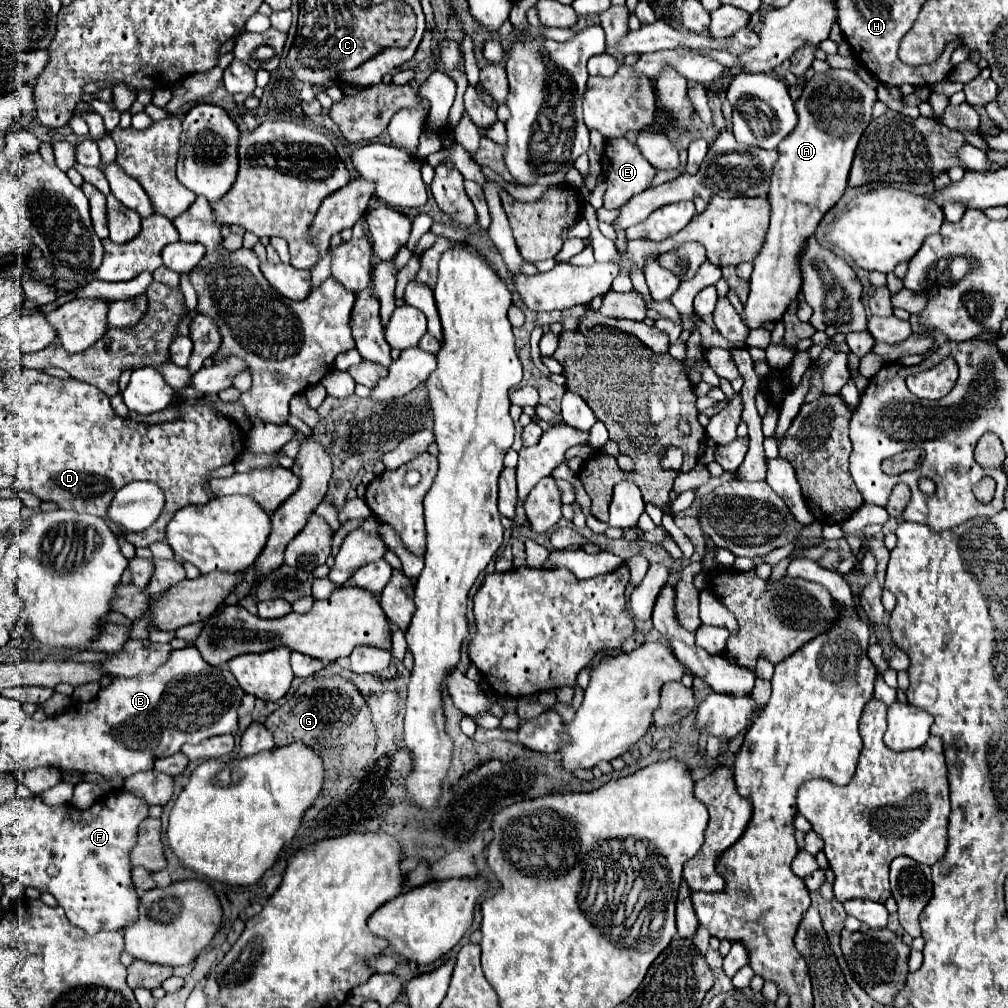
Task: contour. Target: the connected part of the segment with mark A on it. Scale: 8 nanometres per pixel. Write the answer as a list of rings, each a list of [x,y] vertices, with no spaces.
[[[829,70],[827,74],[815,74],[805,84],[799,102],[795,102],[799,124],[793,130],[793,134],[785,138],[777,148],[779,160],[773,168],[771,188],[769,188],[771,224],[769,224],[765,244],[759,256],[753,260],[755,268],[751,274],[751,292],[743,306],[743,312],[739,314],[743,324],[749,330],[763,328],[765,322],[779,322],[785,308],[797,298],[801,290],[801,272],[797,272],[797,248],[805,244],[805,240],[815,232],[823,214],[843,196],[859,138],[871,122],[871,108],[875,102],[877,102],[877,88],[865,84],[851,70]]]

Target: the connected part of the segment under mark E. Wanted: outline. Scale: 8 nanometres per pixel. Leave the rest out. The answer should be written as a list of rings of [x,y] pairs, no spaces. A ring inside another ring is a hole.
[[[623,136],[607,140],[605,150],[603,150],[603,178],[605,178],[605,184],[607,184],[607,190],[605,190],[605,196],[603,196],[603,206],[607,210],[621,208],[621,204],[625,204],[631,196],[647,190],[651,186],[655,174],[657,174],[657,170],[643,158],[637,144],[629,142]]]

